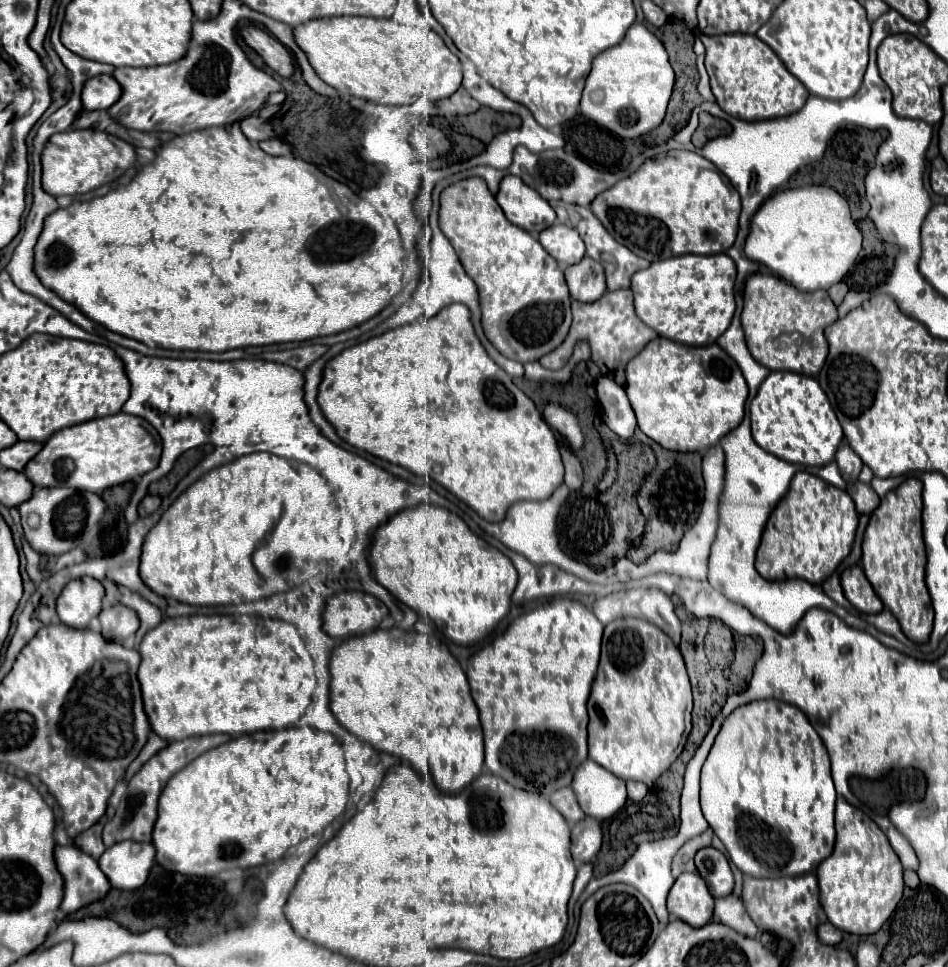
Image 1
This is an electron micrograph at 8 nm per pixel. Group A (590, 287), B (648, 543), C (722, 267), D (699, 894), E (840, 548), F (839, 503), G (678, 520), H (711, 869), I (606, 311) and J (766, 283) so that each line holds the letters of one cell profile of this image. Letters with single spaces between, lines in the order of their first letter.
A
B G
C
D
E F
H
I
J

